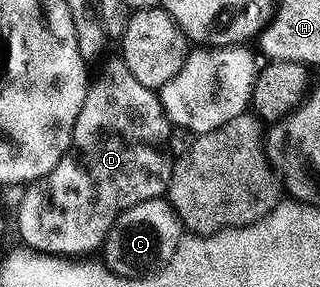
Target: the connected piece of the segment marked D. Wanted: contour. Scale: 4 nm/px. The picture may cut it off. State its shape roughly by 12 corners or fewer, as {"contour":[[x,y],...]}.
{"contour":[[113,57],[59,165],[22,190],[20,242],[98,250],[168,192],[158,92]]}

